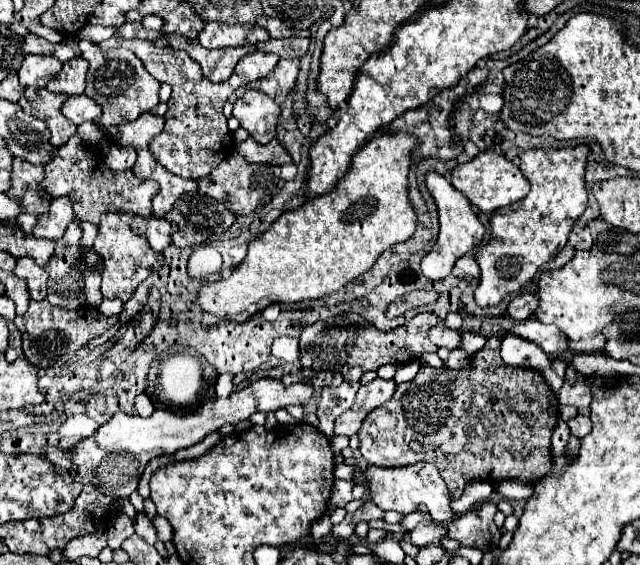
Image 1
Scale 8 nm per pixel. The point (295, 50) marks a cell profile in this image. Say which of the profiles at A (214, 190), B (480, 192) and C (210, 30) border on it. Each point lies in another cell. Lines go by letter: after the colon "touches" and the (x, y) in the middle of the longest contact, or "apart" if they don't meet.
A: apart
B: apart
C: touches (263, 41)

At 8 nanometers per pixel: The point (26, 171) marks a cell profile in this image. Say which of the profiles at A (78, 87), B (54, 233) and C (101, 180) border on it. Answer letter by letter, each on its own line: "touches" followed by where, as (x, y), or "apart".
A: apart
B: touches (48, 208)
C: touches (43, 183)

